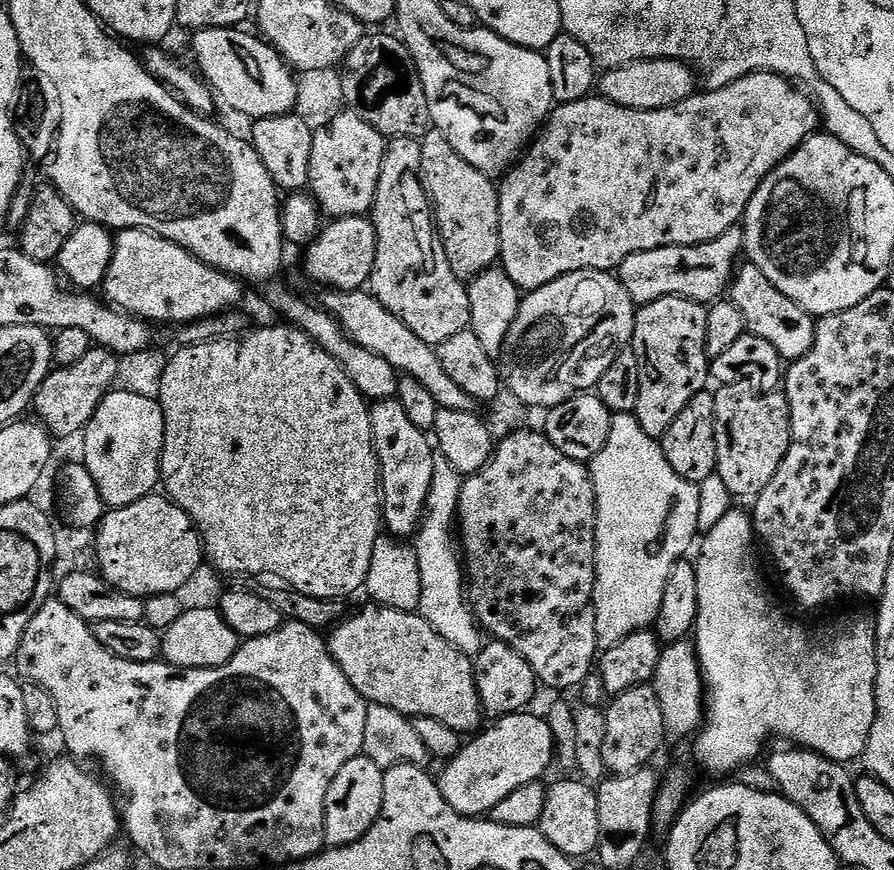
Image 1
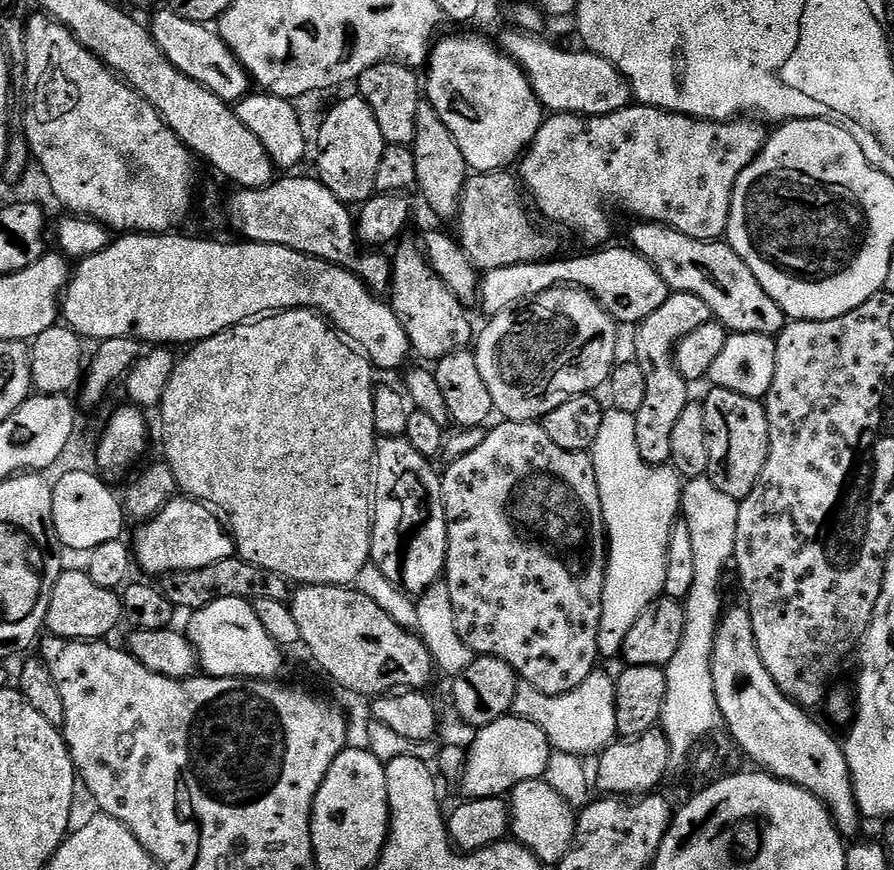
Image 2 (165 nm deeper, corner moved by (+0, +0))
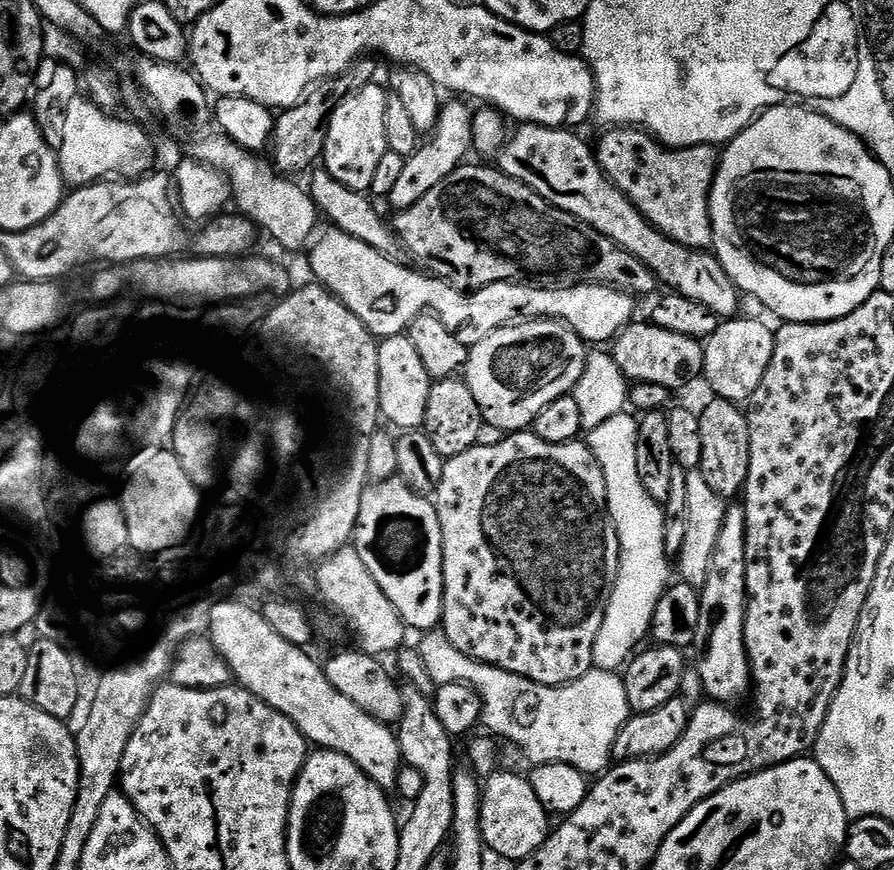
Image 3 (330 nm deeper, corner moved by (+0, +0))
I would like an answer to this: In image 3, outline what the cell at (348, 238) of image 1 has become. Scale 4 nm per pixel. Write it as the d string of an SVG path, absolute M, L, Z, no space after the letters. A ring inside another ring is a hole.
M452 98L449 100L452 101L449 104L447 101L441 107L436 128L427 137L426 142L421 143L416 152L405 159L402 175L398 177L394 190L386 193L386 200L393 204L393 209L399 210L414 206L414 202L419 202L425 194L430 194L430 190L434 190L434 186L438 186L438 182L442 182L442 178L454 174L454 170L469 159L468 152L473 151L473 109L468 109L463 104L463 102L465 103L463 99Z

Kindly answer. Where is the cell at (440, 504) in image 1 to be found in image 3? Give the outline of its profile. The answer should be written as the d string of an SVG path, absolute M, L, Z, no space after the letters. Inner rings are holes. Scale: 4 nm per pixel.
M443 630L423 633L419 639L418 664L424 667L433 685L470 685L484 703L482 720L493 732L489 733L517 744L533 765L565 763L585 774L600 774L613 763L614 738L618 738L618 730L622 730L630 715L623 675L593 666L573 684L551 688L462 654Z

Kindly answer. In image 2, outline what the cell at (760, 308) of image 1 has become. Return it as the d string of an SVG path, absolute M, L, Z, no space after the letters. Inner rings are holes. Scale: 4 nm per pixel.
M633 224L636 225L632 228L631 247L656 267L672 292L698 294L698 298L710 306L713 317L729 333L762 334L773 338L779 336L786 323L784 311L778 302L774 302L774 298L770 298L770 294L766 294L766 290L762 290L754 274L750 274L750 266L738 258L728 243L695 240L662 224Z

